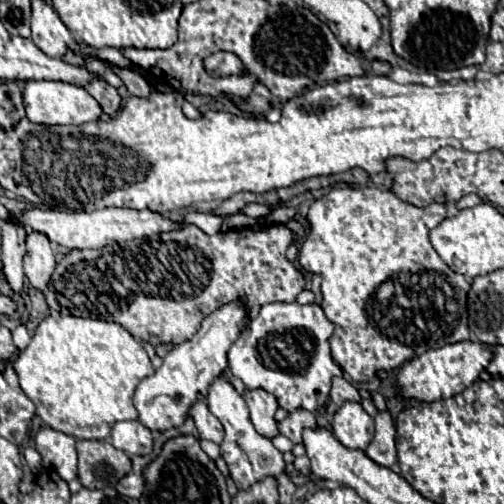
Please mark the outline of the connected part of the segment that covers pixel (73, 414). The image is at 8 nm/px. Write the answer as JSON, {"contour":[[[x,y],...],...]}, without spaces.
{"contour":[[[51,313],[37,325],[29,347],[15,361],[15,371],[23,393],[37,407],[37,415],[51,429],[67,433],[75,439],[107,439],[117,421],[137,419],[139,413],[133,405],[133,393],[141,379],[155,373],[145,349],[119,323],[61,313]]]}

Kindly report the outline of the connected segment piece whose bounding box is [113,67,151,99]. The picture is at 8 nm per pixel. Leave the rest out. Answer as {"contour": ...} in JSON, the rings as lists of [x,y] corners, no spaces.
{"contour":[[[115,67],[113,71],[123,79],[125,87],[127,87],[127,91],[129,91],[131,95],[143,97],[143,99],[151,95],[151,85],[149,85],[149,81],[147,81],[145,77],[141,77],[139,73],[133,73],[133,71],[121,69],[121,67]]]}

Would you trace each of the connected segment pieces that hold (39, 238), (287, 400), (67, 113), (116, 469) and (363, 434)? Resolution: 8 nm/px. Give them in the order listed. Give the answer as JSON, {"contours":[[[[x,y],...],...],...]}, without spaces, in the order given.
{"contours":[[[[35,231],[27,235],[27,253],[23,259],[23,271],[35,289],[39,291],[47,289],[51,273],[55,271],[55,257],[51,243],[45,235]]],[[[297,301],[293,303],[269,303],[263,305],[259,315],[249,323],[251,333],[243,333],[231,349],[229,349],[229,371],[235,377],[241,377],[245,389],[263,389],[271,395],[275,395],[277,403],[281,409],[287,413],[293,413],[295,409],[307,409],[307,411],[319,411],[327,405],[327,397],[331,391],[331,379],[341,377],[343,369],[333,361],[331,357],[331,333],[335,325],[327,321],[327,315],[323,313],[321,305],[311,303],[311,305],[299,305]]],[[[27,81],[23,103],[27,117],[41,125],[83,125],[87,121],[97,121],[103,115],[101,105],[83,87],[63,81]]],[[[77,441],[79,481],[89,489],[115,487],[129,471],[131,459],[107,441]]],[[[347,401],[333,419],[333,435],[349,449],[365,451],[373,441],[375,423],[359,403]]]]}

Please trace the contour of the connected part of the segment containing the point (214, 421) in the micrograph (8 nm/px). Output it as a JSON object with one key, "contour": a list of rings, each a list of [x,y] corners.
{"contour":[[[197,401],[197,403],[191,407],[189,415],[193,417],[193,421],[195,421],[197,429],[199,429],[201,439],[209,439],[209,441],[213,441],[213,443],[217,443],[217,445],[223,443],[223,437],[225,437],[223,425],[219,423],[219,419],[217,419],[215,415],[209,413],[209,409],[207,409],[207,405],[205,405],[203,401]]]}

